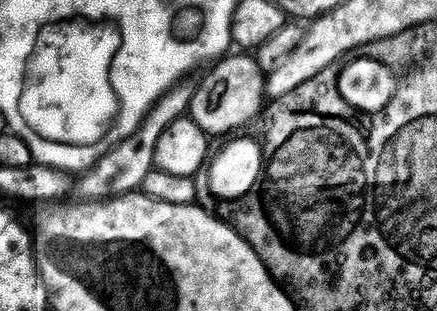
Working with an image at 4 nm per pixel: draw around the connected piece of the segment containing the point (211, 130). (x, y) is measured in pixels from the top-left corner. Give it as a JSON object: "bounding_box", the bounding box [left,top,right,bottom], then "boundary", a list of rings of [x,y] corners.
{"bounding_box":[189,54,265,137],"boundary":[[[239,54],[243,56],[233,56],[222,59],[216,63],[211,73],[207,77],[199,80],[199,89],[195,92],[195,97],[191,103],[191,111],[189,113],[191,119],[197,122],[197,126],[201,126],[201,130],[210,134],[212,137],[223,136],[226,132],[235,132],[238,128],[243,128],[259,111],[263,108],[263,100],[265,101],[265,73],[259,66],[258,59],[249,57],[247,54]]]}

